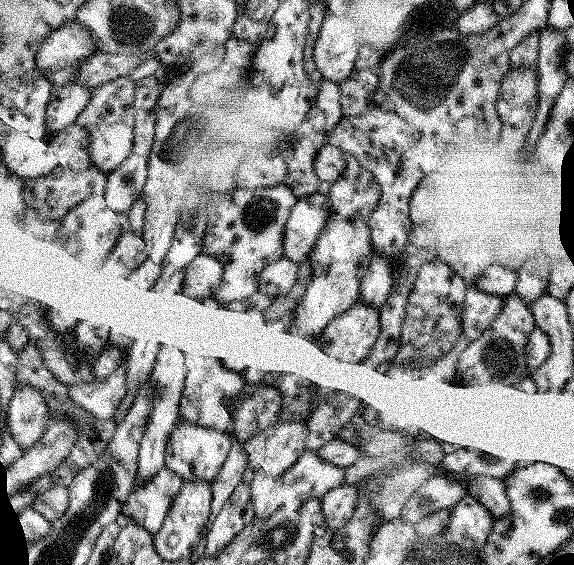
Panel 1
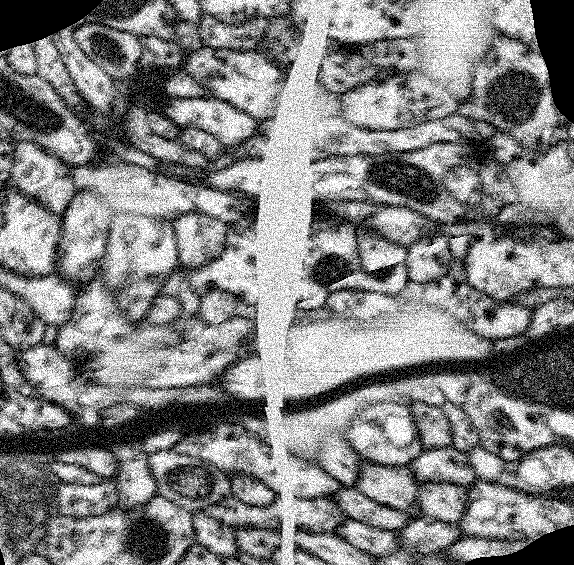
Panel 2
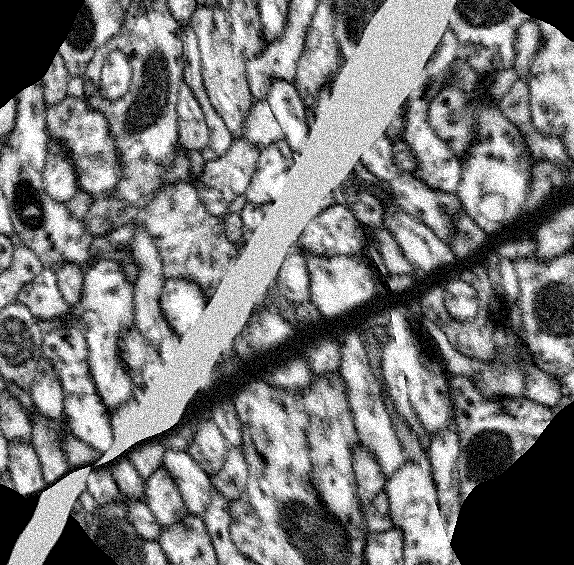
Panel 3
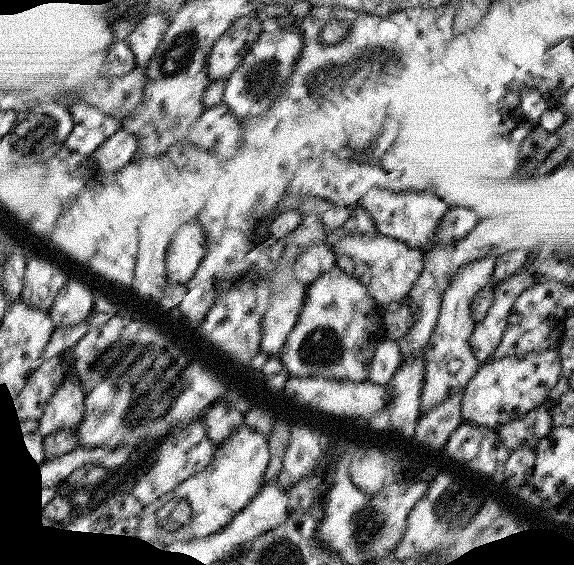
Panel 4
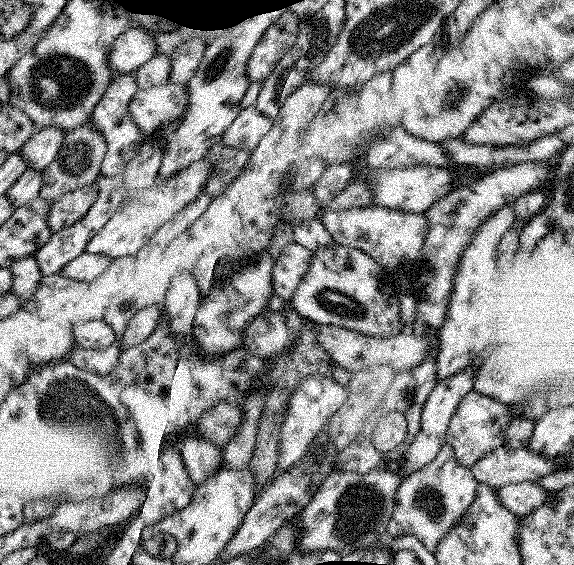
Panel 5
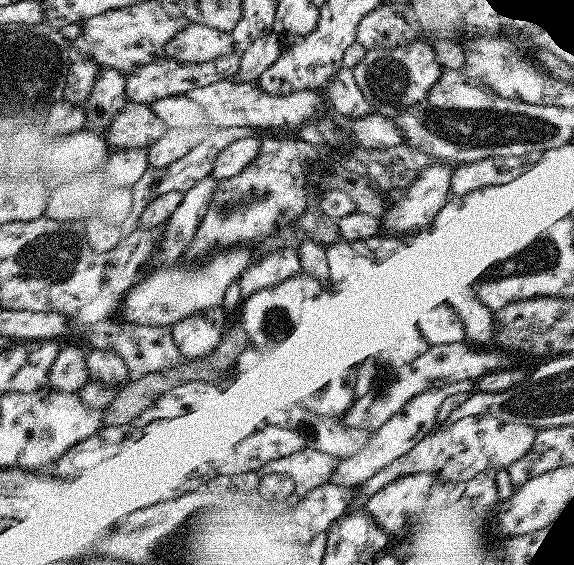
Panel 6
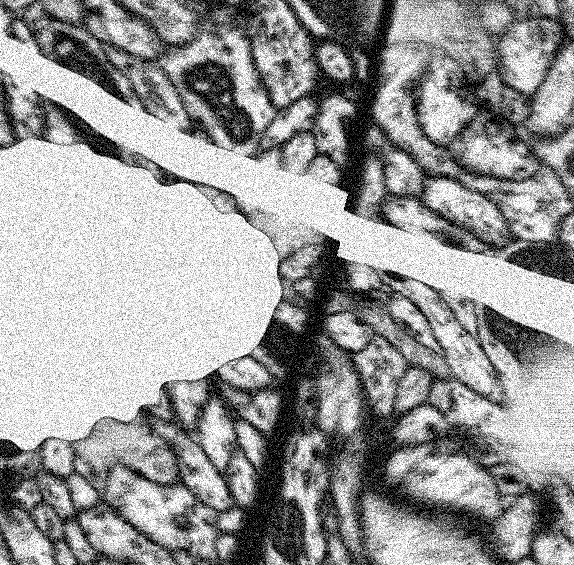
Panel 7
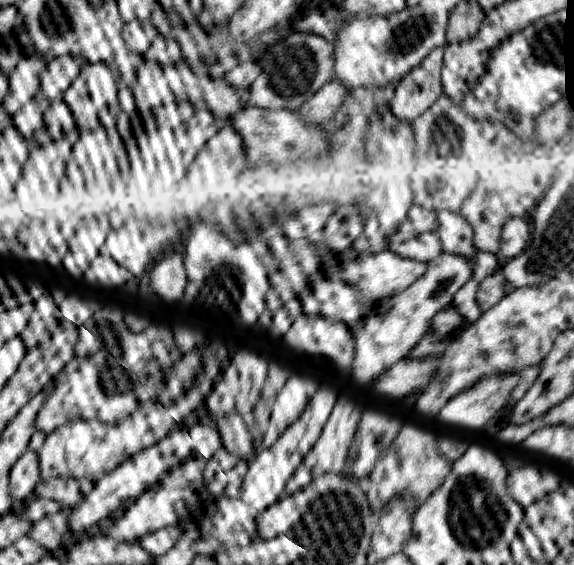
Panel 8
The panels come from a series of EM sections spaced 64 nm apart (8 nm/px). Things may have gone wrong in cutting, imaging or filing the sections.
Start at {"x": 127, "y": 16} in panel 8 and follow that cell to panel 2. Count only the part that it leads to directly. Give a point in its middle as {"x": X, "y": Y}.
{"x": 75, "y": 499}

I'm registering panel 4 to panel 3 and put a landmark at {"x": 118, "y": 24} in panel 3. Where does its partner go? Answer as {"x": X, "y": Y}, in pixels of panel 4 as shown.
{"x": 378, "y": 7}

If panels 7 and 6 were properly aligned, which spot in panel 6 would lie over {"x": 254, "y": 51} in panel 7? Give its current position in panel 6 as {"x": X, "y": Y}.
{"x": 559, "y": 308}

